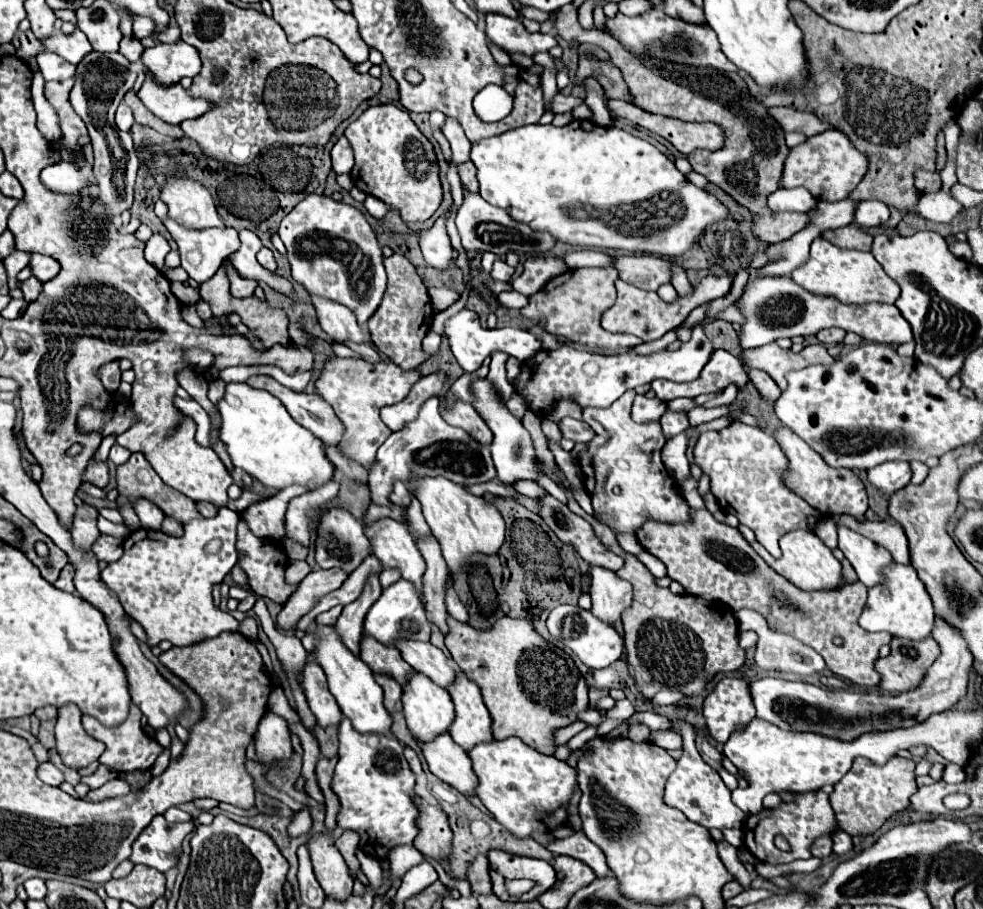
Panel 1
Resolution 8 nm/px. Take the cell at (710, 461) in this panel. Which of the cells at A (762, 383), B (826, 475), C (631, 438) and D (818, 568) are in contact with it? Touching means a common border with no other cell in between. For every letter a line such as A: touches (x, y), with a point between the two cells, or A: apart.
A: apart
B: touches (783, 480)
C: apart
D: touches (778, 541)

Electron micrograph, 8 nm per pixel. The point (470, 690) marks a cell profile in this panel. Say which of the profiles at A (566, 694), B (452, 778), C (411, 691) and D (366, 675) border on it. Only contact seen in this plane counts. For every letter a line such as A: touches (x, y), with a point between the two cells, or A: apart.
A: touches (483, 701)
B: touches (456, 743)
C: touches (453, 708)
D: apart

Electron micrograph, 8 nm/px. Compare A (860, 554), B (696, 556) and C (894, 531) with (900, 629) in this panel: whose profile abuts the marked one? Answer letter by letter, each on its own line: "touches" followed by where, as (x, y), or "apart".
A: touches (881, 574)
B: touches (860, 615)
C: touches (901, 563)

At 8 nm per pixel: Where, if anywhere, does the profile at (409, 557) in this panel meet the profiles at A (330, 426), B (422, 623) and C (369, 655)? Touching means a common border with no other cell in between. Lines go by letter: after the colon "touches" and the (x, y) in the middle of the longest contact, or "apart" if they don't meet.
A: apart
B: touches (411, 582)
C: apart

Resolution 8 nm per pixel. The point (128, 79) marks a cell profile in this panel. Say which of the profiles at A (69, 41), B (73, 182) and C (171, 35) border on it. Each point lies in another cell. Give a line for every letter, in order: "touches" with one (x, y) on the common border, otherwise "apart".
A: touches (84, 57)
B: touches (94, 175)
C: apart

